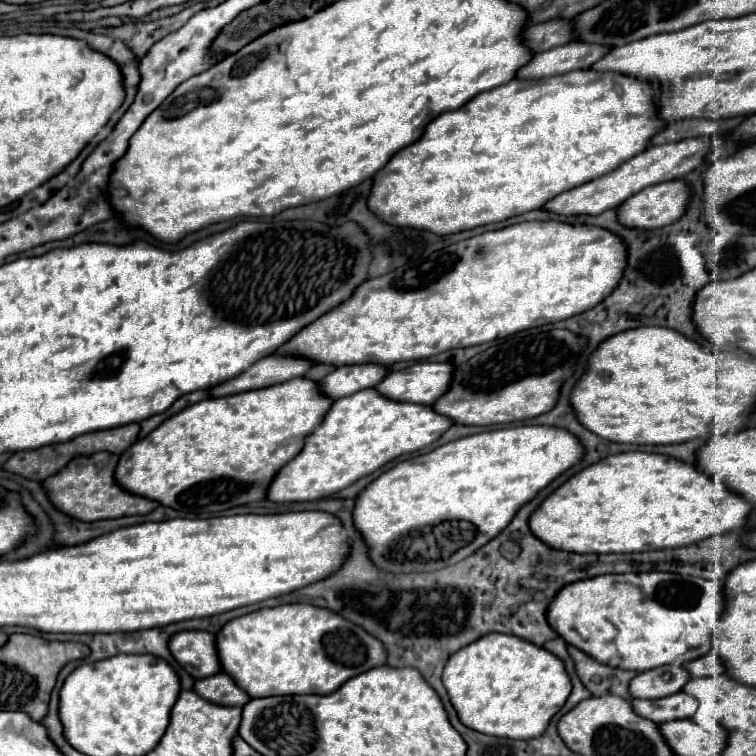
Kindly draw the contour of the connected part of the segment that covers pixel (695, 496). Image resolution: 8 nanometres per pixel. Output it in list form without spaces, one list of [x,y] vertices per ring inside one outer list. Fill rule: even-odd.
[[[622,452],[608,456],[596,464],[590,464],[576,472],[572,478],[568,478],[532,512],[528,524],[534,536],[542,538],[542,542],[556,550],[576,554],[628,554],[662,548],[680,548],[716,536],[720,532],[736,530],[746,522],[752,510],[754,508],[752,504],[748,504],[748,500],[726,492],[694,464],[670,460],[662,454]]]

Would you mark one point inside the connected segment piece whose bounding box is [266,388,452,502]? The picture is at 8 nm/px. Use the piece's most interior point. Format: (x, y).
(359, 433)

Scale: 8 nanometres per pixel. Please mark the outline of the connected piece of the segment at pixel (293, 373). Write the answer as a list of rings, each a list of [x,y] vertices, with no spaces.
[[[266,356],[266,360],[258,360],[258,364],[252,364],[234,380],[226,380],[218,386],[212,386],[208,392],[212,398],[222,398],[246,390],[282,384],[286,380],[302,376],[310,366],[314,366],[314,362],[296,356]]]

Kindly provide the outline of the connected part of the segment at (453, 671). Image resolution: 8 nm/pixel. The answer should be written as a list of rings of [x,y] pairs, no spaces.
[[[486,634],[458,650],[450,656],[442,682],[468,728],[512,740],[536,738],[546,732],[552,716],[566,704],[572,690],[570,676],[558,656],[510,634]]]

